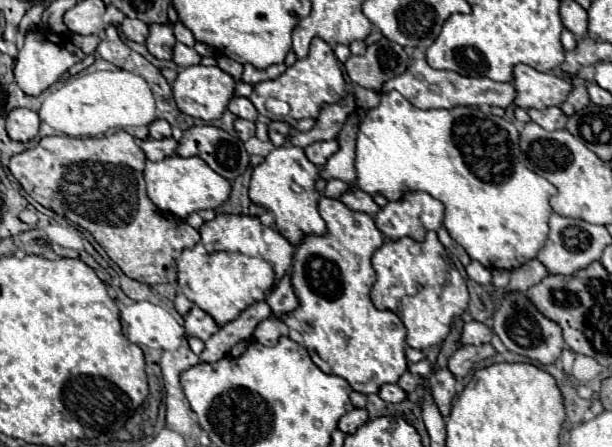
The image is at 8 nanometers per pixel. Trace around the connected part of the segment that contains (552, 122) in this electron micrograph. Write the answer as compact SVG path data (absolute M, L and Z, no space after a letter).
M547 107L547 109L529 109L527 111L531 121L535 121L537 125L541 125L547 131L557 131L557 129L565 129L567 117L563 115L563 111L559 107Z

